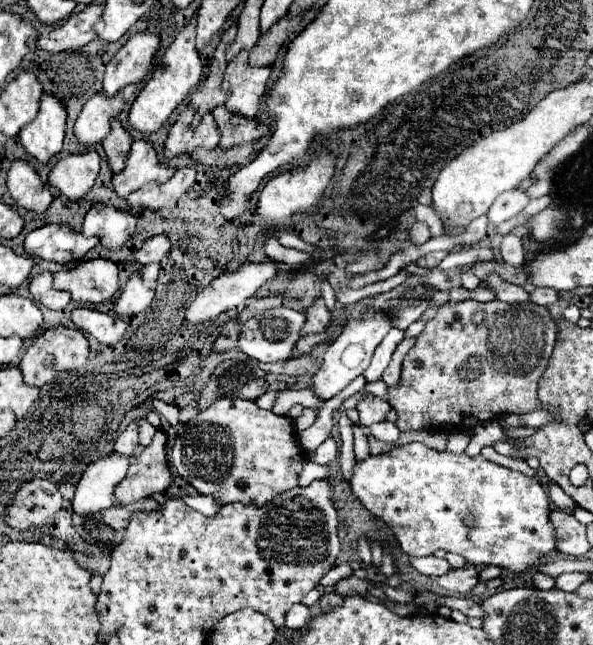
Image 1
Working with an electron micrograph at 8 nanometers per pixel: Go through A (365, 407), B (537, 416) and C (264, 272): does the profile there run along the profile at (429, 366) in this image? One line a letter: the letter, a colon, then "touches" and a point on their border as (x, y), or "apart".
A: touches (389, 403)
B: touches (529, 411)
C: apart

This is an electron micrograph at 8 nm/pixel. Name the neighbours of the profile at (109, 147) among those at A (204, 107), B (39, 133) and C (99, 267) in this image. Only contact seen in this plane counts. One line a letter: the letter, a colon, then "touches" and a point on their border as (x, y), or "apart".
A: apart
B: apart
C: apart

